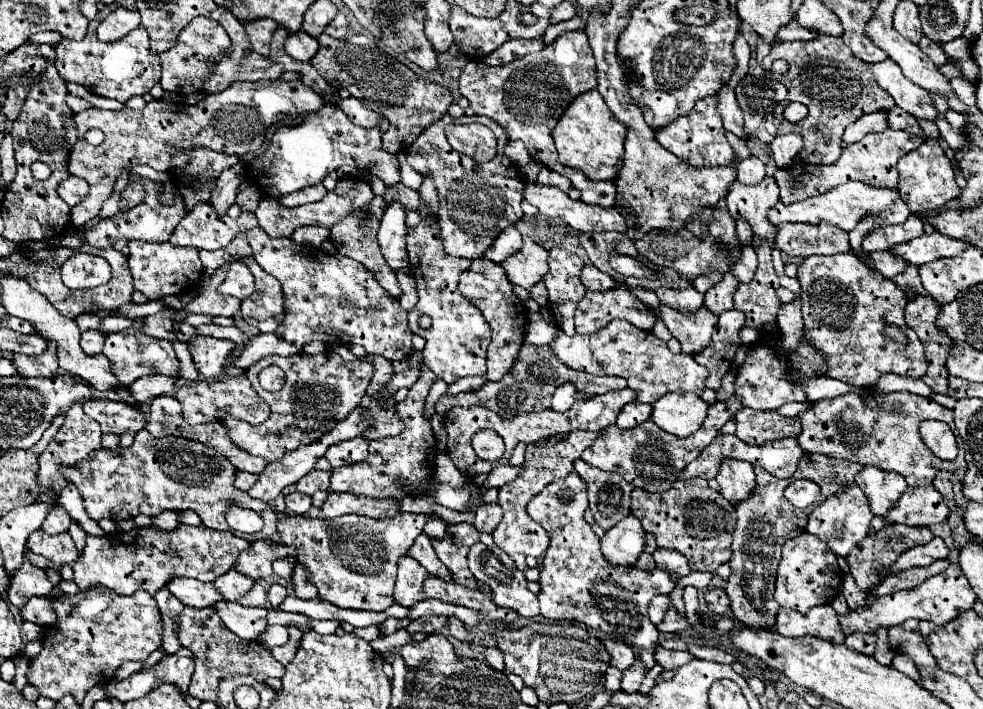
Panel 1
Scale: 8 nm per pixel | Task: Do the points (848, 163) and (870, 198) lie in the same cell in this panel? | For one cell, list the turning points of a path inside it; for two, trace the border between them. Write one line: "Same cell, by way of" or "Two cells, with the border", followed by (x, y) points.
Two cells, with the border (806, 199), (821, 195), (838, 185), (843, 185), (850, 181), (861, 181), (861, 184), (870, 185), (873, 188), (897, 189)

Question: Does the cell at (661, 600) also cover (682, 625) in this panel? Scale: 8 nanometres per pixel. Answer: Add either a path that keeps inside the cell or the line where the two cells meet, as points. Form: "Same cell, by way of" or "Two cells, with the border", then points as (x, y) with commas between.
Two cells, with the border (656, 624), (660, 624), (662, 622), (662, 619), (664, 618), (666, 611), (668, 611), (670, 605)

